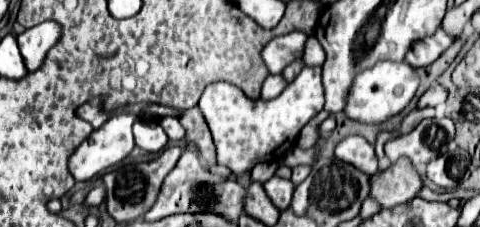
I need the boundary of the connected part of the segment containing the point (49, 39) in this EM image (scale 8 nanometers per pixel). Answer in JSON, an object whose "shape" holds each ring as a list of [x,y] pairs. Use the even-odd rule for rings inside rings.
{"shape":[[[53,19],[49,21],[43,21],[31,29],[25,29],[23,33],[17,35],[17,41],[19,41],[19,49],[21,49],[21,55],[25,59],[25,65],[29,71],[35,71],[47,51],[61,39],[61,25]]]}

